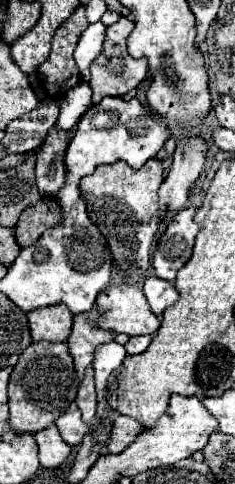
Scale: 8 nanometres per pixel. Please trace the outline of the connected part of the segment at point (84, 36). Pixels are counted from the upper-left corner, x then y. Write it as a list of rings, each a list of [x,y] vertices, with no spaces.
[[[101,21],[91,23],[81,33],[81,39],[79,39],[77,47],[75,47],[75,61],[77,61],[77,67],[81,69],[81,77],[85,81],[89,79],[89,67],[91,67],[93,59],[97,59],[97,55],[103,51],[105,33],[107,33],[107,27]]]

